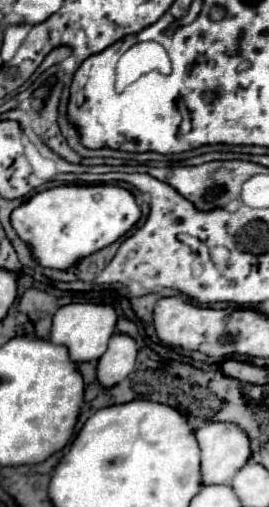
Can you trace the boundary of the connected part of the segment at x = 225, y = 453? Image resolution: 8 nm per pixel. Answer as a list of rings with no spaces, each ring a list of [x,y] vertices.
[[[206,423],[196,429],[196,439],[202,449],[202,481],[204,485],[210,483],[230,483],[234,475],[248,463],[252,449],[248,435],[236,423]]]

